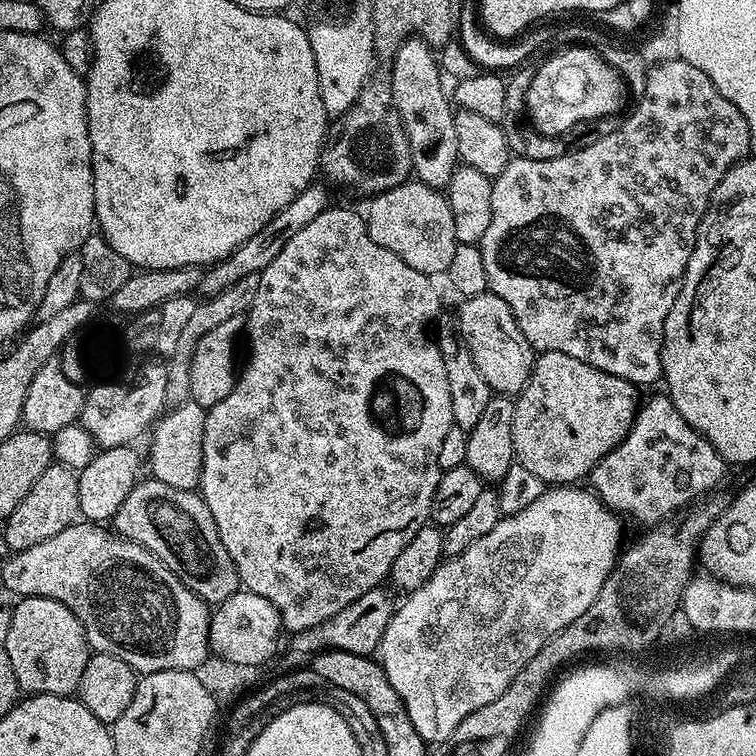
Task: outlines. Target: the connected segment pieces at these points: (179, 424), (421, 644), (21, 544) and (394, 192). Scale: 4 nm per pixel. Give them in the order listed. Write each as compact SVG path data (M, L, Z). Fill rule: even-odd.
M191 398L183 404L169 407L157 419L151 429L152 441L148 444L146 464L152 467L151 479L166 482L166 486L174 486L174 490L194 492L199 489L202 474L202 434L208 417L206 409L198 406Z
M584 486L549 487L526 510L503 517L474 546L466 546L462 554L441 562L421 588L407 593L401 604L399 601L386 626L378 660L384 666L386 678L390 678L390 686L398 690L414 730L422 734L425 742L450 738L466 714L474 714L486 702L494 702L514 682L514 674L558 630L586 614L594 598L598 598L622 551L622 520L595 492L580 487Z
M52 463L46 470L42 470L42 478L30 486L30 494L18 502L14 514L10 514L4 521L4 540L9 544L12 552L21 552L30 546L38 546L38 542L46 542L46 538L54 538L54 534L62 534L72 524L77 523L80 516L78 506L77 469L68 468L65 464Z
M415 178L394 186L385 192L377 192L371 197L372 205L366 211L366 223L370 238L378 246L386 246L406 266L414 266L422 274L433 278L447 273L456 249L454 234L454 216L450 210L447 195L439 188L426 186Z

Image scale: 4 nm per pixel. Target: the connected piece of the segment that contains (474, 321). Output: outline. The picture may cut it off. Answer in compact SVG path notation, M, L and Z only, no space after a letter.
M490 290L461 299L459 303L455 327L472 355L474 366L478 366L479 373L486 378L493 393L518 394L532 376L534 349L530 342L526 342L526 334L522 334L510 306Z

